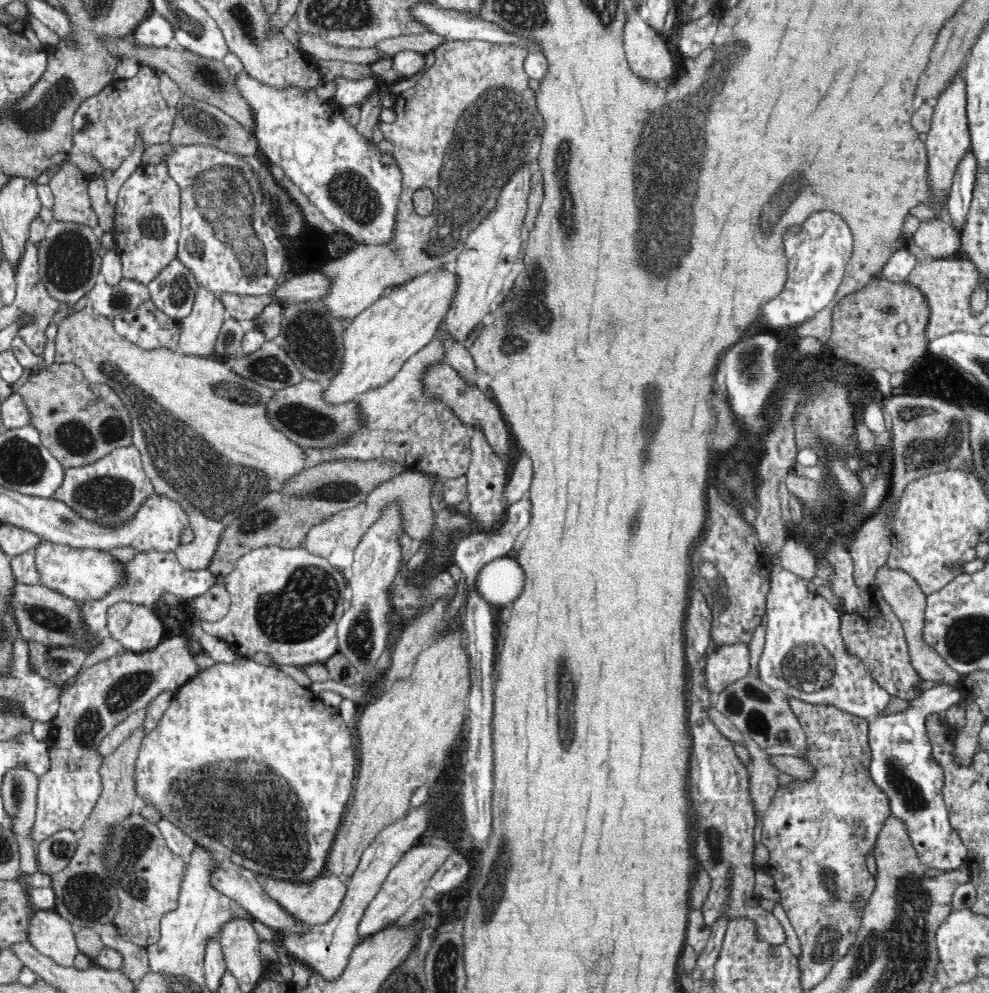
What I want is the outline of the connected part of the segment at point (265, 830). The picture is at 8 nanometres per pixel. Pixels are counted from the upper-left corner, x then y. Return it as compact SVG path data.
M240 655L230 664L218 662L202 670L200 676L190 680L180 688L178 694L173 695L156 726L150 732L143 732L132 777L134 777L136 796L146 803L154 804L154 807L162 812L165 820L180 828L197 845L206 847L219 861L228 860L231 864L252 870L255 874L276 876L280 880L308 881L314 880L316 876L322 876L322 872L325 872L324 862L328 850L332 848L332 840L336 838L336 832L340 829L345 816L344 810L348 808L354 776L356 776L356 749L352 745L352 735L346 723L336 715L332 707L324 704L320 697L275 667L260 666L256 661Z

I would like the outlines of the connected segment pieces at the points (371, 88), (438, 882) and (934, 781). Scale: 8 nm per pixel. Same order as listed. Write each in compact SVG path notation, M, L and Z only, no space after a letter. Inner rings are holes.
M372 75L364 76L359 80L349 80L340 76L334 78L336 83L336 94L334 94L334 101L343 107L358 107L360 109L365 101L379 88L379 78Z
M452 856L448 862L440 864L440 868L430 878L430 891L437 895L448 893L470 881L470 862L462 856Z
M940 684L911 700L905 710L884 717L876 716L868 722L872 780L887 796L891 815L898 816L907 826L909 839L917 850L920 863L927 869L943 871L952 871L965 863L967 847L950 825L948 809L942 797L944 769L932 756L925 722L929 714L948 710L954 700L960 700L956 686Z

